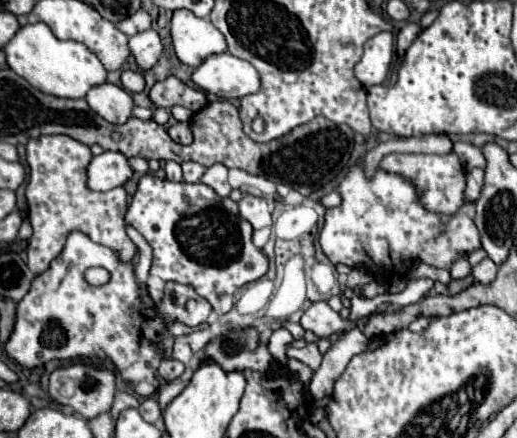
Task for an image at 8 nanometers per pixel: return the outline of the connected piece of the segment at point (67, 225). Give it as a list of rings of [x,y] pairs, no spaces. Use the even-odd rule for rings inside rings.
[[[47,135],[37,137],[27,143],[27,161],[29,161],[29,183],[27,183],[27,205],[29,205],[29,221],[33,225],[33,235],[29,239],[27,257],[29,269],[39,275],[43,273],[51,259],[63,249],[69,231],[87,233],[95,243],[105,245],[109,249],[119,251],[123,261],[131,261],[137,247],[125,233],[125,191],[105,191],[95,193],[87,189],[85,167],[91,159],[91,151],[81,141],[63,135]]]

